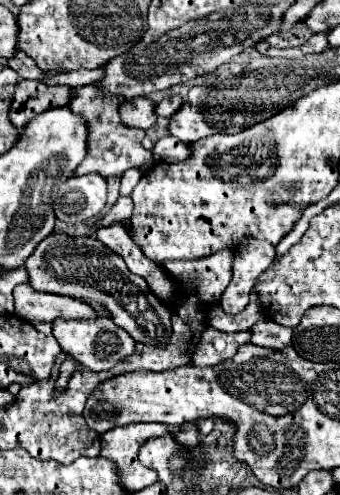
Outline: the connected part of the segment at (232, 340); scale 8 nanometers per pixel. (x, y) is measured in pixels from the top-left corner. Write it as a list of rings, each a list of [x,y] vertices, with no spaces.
[[[205,327],[197,343],[197,349],[191,355],[191,363],[195,367],[215,367],[215,363],[233,359],[239,345],[249,343],[249,339],[251,339],[251,331],[223,333],[213,327]]]

